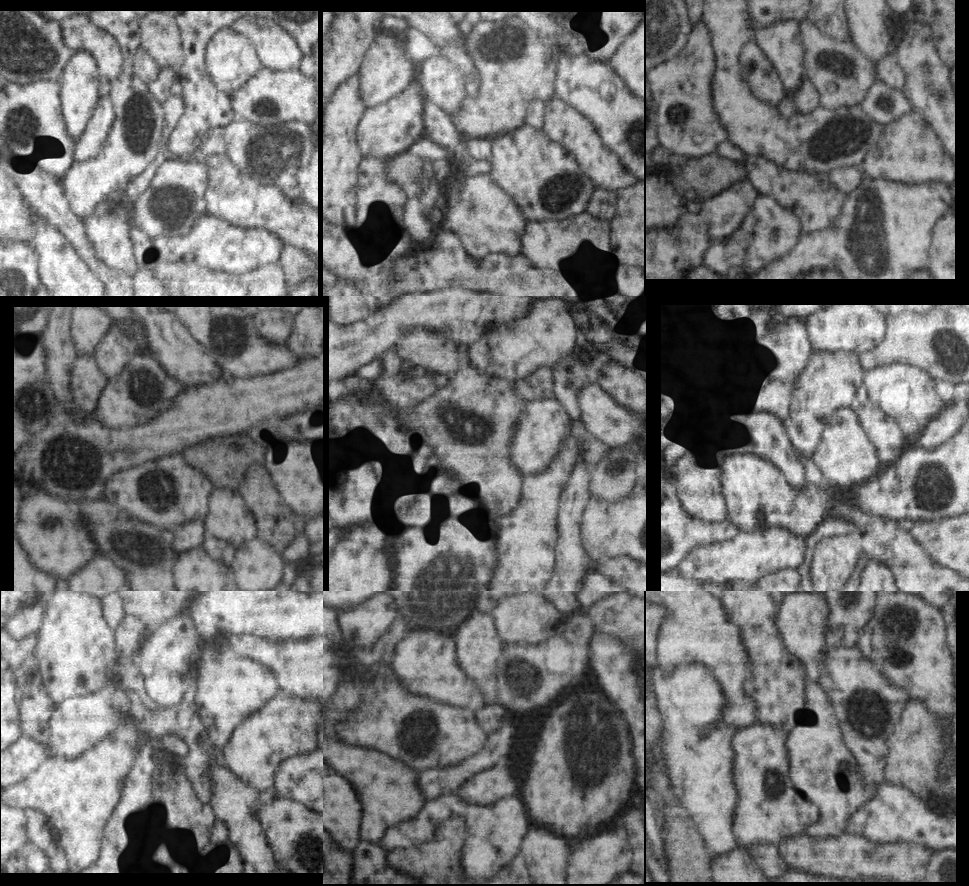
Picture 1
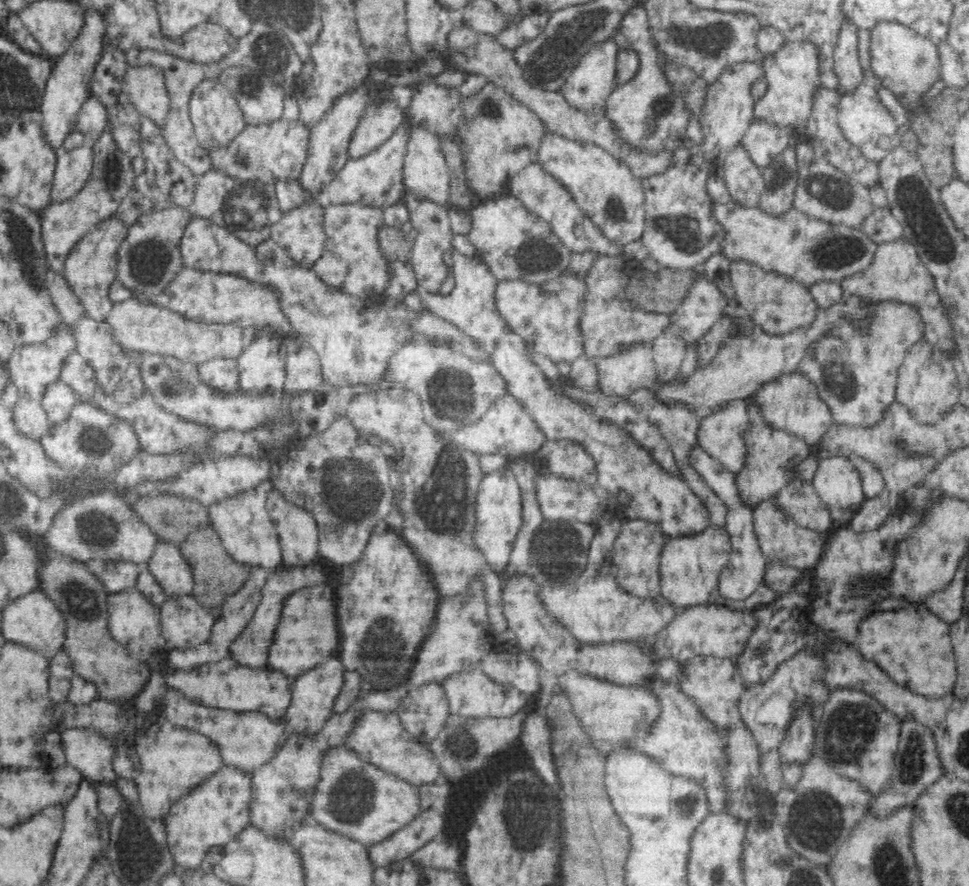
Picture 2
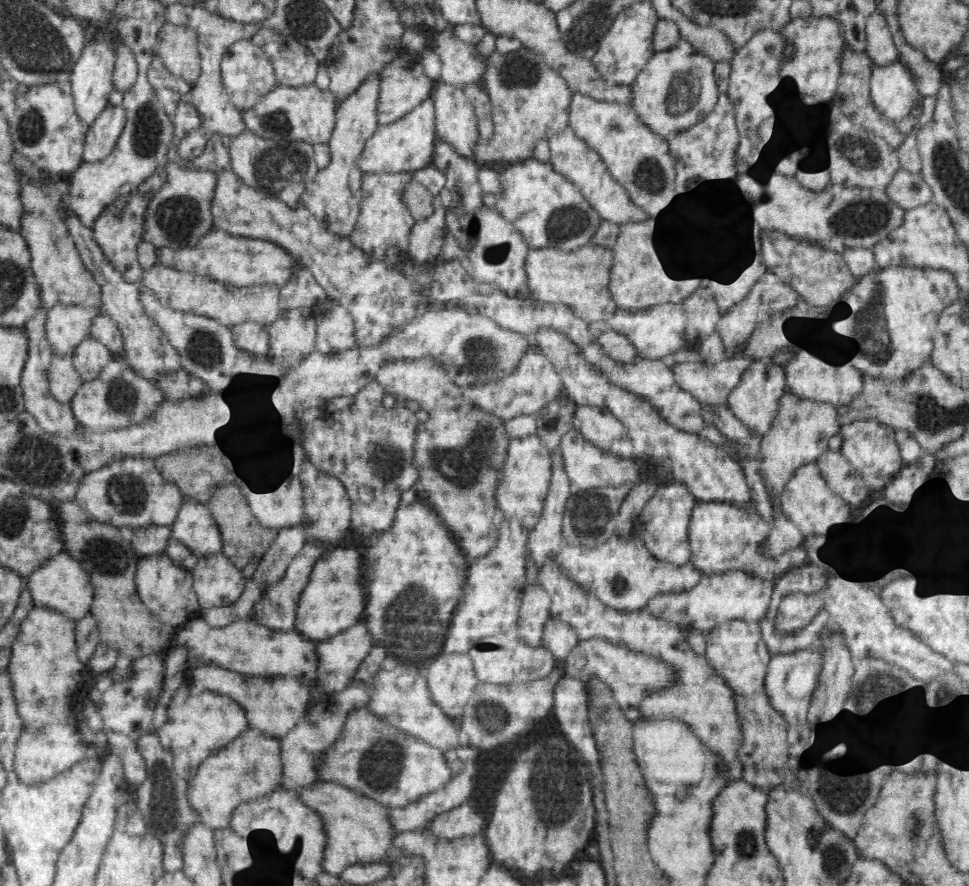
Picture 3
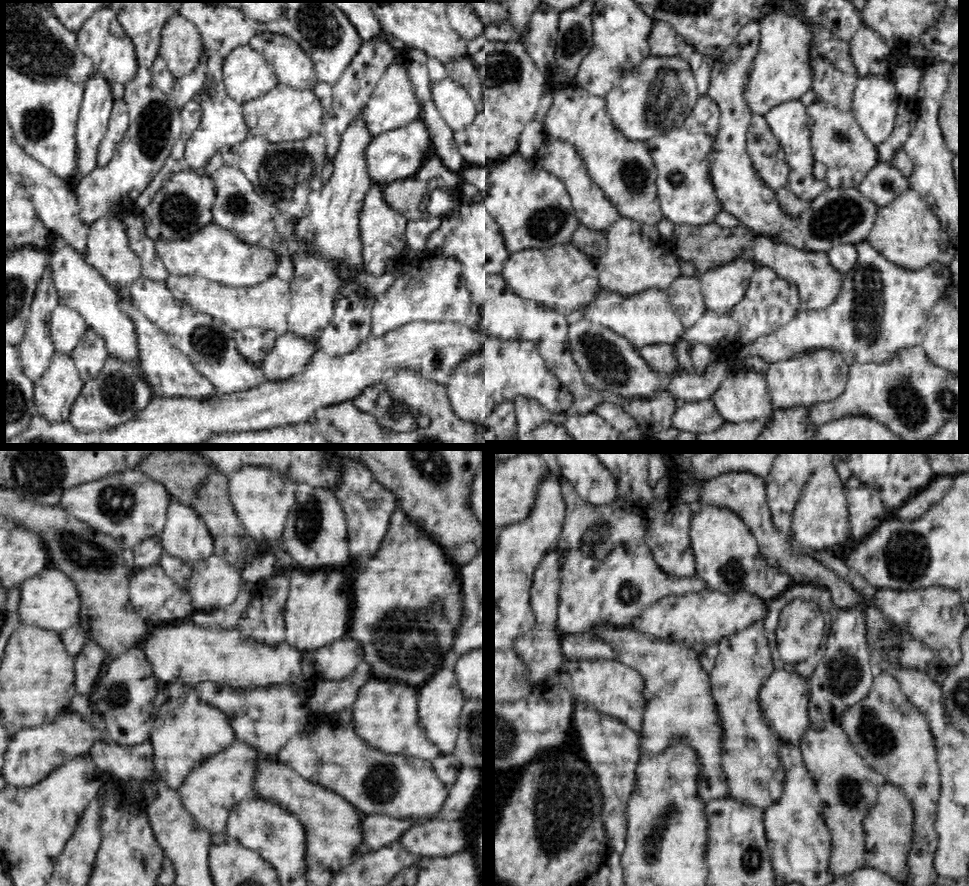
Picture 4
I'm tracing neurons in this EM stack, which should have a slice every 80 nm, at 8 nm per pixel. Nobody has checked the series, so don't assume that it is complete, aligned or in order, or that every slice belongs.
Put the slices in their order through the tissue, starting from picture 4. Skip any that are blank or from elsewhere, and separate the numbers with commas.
4, 1, 3, 2

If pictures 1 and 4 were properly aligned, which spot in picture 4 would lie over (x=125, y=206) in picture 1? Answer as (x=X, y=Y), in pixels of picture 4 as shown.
(x=134, y=214)

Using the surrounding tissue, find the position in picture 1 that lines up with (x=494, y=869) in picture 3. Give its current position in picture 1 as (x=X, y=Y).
(x=537, y=824)

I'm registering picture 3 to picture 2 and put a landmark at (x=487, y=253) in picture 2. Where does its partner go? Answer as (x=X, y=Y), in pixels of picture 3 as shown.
(x=520, y=216)

